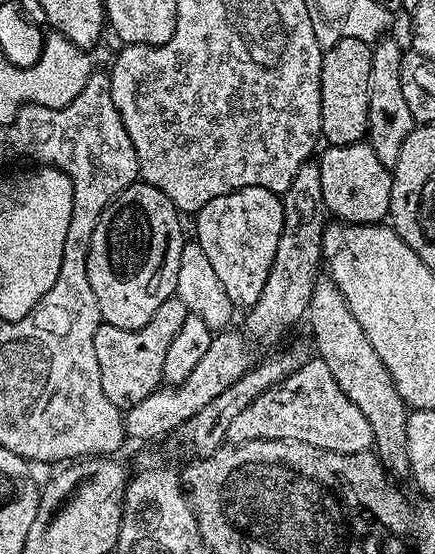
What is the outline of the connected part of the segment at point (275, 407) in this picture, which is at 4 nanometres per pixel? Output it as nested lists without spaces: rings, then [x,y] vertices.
[[[313,358],[301,366],[301,370],[289,374],[289,378],[249,402],[249,406],[233,418],[227,440],[232,444],[250,440],[296,440],[337,454],[366,452],[375,442],[365,414],[345,398],[345,390],[337,386],[337,378],[333,378],[329,366],[318,358]]]

